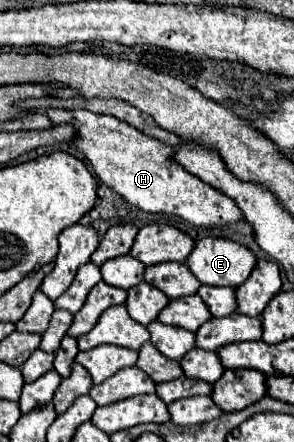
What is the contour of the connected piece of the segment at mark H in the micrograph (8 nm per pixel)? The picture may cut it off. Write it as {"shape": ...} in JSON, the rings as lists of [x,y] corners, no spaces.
{"shape":[[[46,110],[52,126],[70,124],[74,126],[74,144],[86,160],[94,166],[96,176],[118,192],[132,206],[142,208],[144,212],[166,212],[176,214],[188,220],[194,226],[224,226],[230,222],[242,222],[242,212],[220,190],[204,184],[200,178],[186,172],[176,160],[172,160],[172,148],[144,136],[130,124],[116,120],[114,116],[102,116],[88,110]]]}

